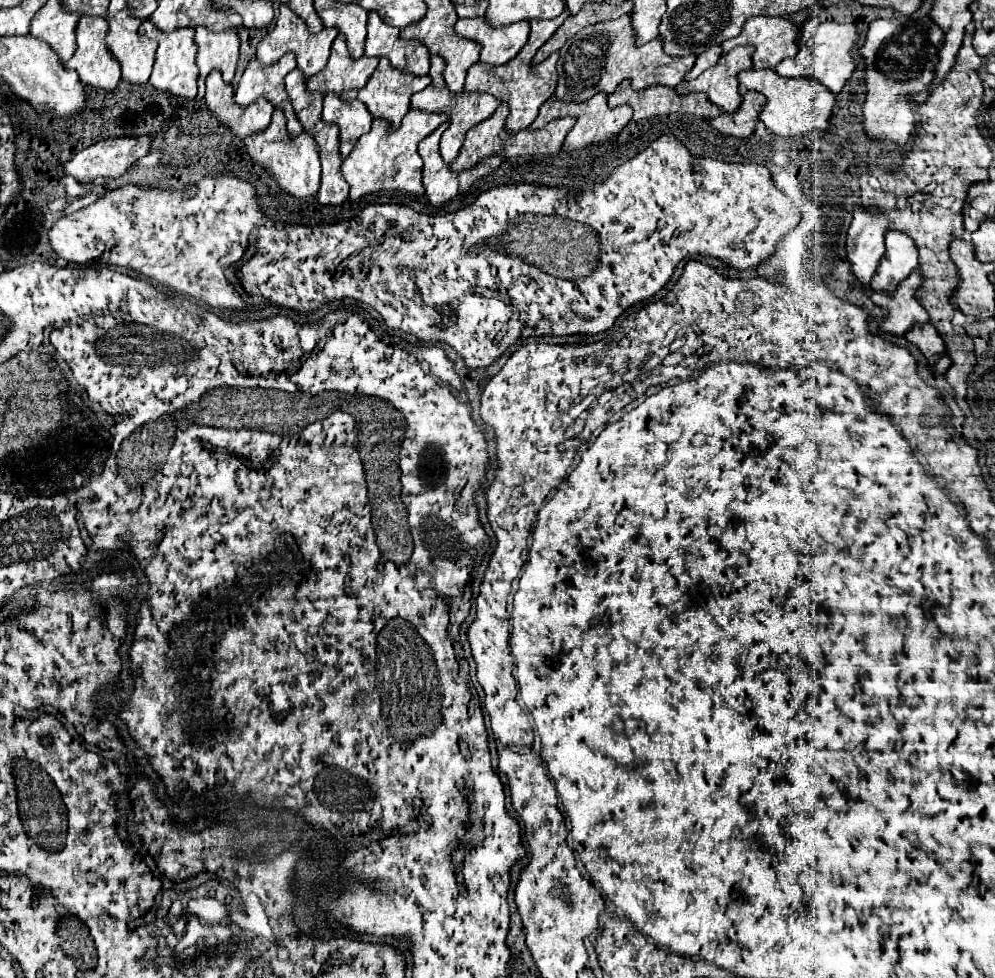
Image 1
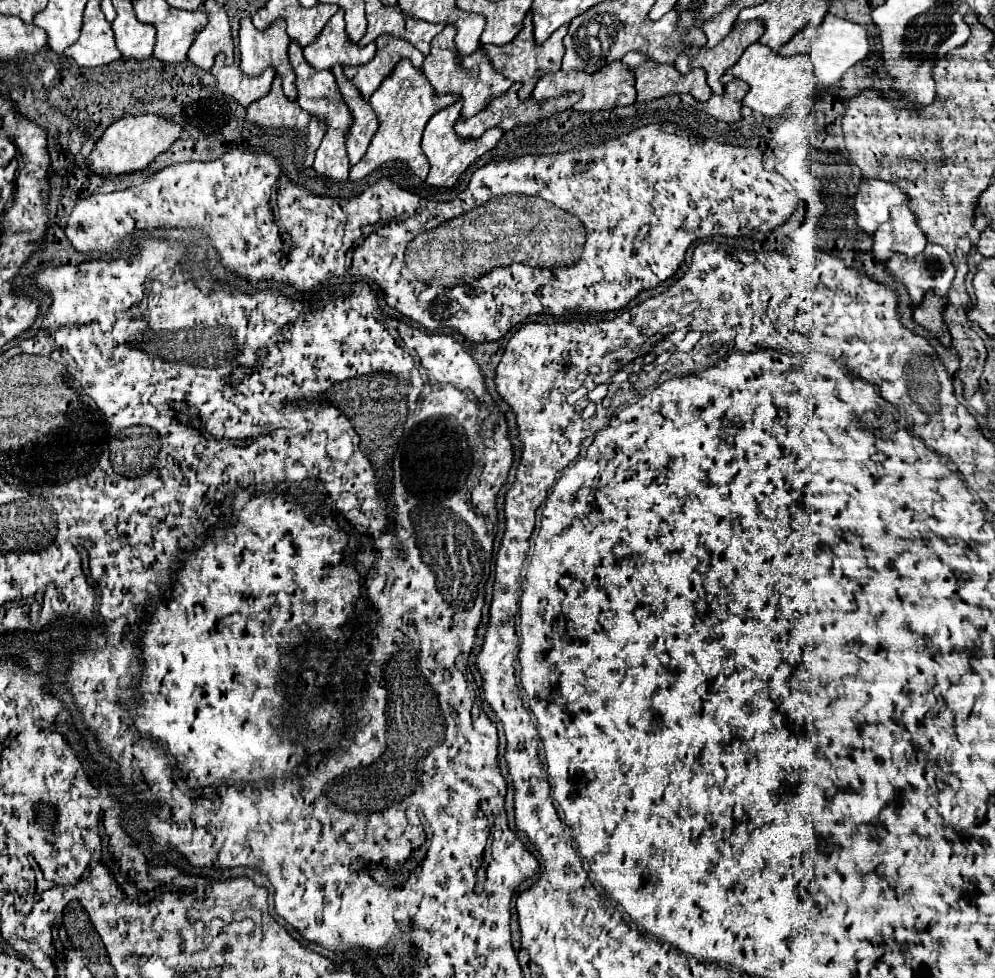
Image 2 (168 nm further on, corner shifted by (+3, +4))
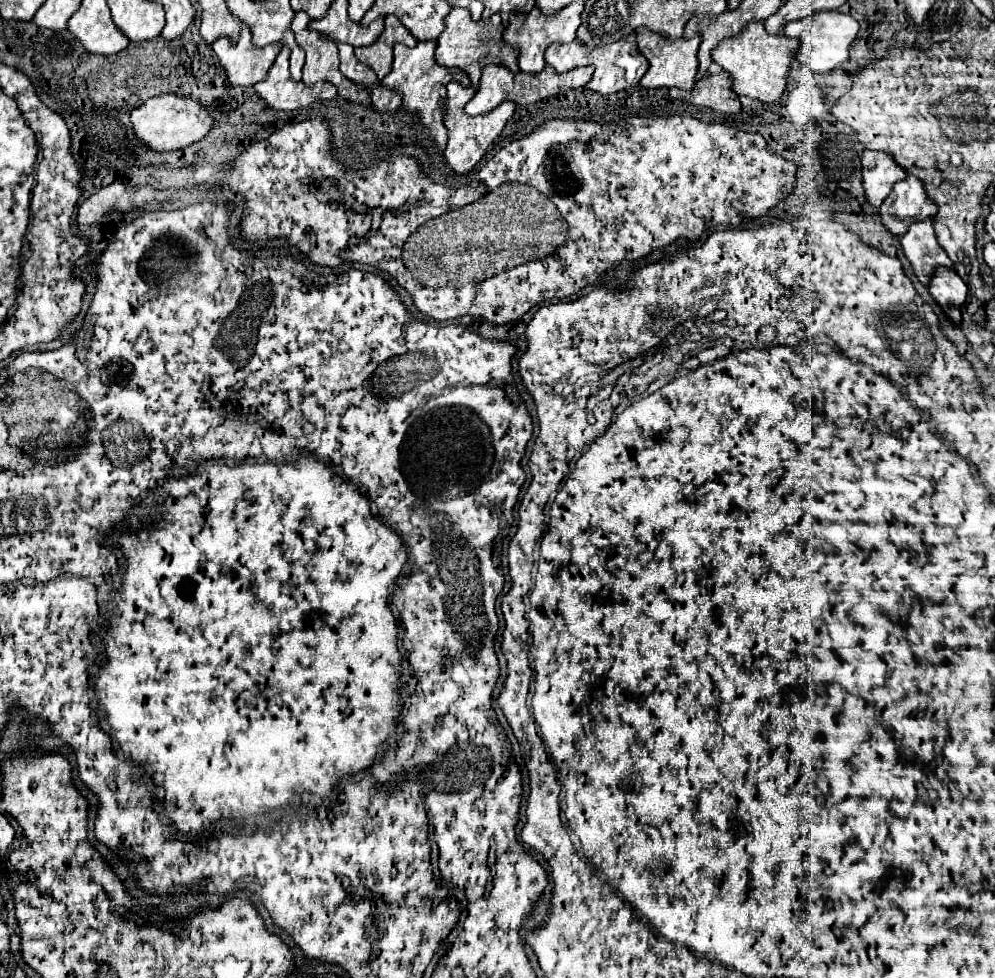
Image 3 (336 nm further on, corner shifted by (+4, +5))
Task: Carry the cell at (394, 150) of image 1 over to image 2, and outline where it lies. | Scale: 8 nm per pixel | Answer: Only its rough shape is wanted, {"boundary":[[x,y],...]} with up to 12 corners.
{"boundary":[[400,60],[370,98],[380,128],[352,166],[360,180],[388,160],[420,180],[428,118],[458,100]]}

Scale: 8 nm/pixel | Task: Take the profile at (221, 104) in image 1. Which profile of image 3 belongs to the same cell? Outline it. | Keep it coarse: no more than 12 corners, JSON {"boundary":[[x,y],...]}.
{"boundary":[[243,29],[213,51],[229,85],[251,87],[267,77],[281,45],[255,49]]}

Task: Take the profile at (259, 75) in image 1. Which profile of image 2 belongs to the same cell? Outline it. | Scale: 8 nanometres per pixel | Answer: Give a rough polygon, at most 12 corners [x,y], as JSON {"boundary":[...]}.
{"boundary":[[284,20],[256,30],[240,22],[240,68],[282,76],[284,94],[296,98],[296,74],[288,60]]}

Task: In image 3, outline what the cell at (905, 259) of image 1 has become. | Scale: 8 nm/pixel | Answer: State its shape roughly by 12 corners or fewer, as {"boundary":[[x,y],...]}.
{"boundary":[[909,175],[879,207],[893,237],[935,215],[923,183]]}

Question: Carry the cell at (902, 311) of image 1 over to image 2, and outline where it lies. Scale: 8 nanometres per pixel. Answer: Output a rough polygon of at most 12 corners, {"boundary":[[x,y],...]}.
{"boundary":[[932,242],[886,266],[914,304],[928,290],[946,294],[956,274],[948,252]]}

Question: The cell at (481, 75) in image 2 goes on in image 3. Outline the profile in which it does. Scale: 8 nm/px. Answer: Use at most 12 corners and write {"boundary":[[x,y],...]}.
{"boundary":[[447,15],[435,49],[441,67],[459,67],[479,89],[483,67],[517,73],[501,17]]}

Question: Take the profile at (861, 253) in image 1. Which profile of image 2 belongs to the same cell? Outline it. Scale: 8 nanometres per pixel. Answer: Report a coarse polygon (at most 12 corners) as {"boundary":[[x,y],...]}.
{"boundary":[[862,178],[856,196],[860,228],[872,236],[890,208],[906,202],[892,182]]}

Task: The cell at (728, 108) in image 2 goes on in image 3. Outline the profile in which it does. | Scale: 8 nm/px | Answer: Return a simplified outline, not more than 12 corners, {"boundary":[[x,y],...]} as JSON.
{"boundary":[[709,75],[681,99],[717,113],[739,113],[731,77]]}

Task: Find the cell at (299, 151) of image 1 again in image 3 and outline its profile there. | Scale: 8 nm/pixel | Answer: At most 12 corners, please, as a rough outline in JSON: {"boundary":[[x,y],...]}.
{"boundary":[[287,47],[255,85],[273,111],[295,111],[331,101],[331,85],[291,81]]}

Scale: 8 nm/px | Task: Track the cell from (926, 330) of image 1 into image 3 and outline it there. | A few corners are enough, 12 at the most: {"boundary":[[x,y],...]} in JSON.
{"boundary":[[953,269],[935,273],[929,293],[945,317],[961,323],[967,285]]}

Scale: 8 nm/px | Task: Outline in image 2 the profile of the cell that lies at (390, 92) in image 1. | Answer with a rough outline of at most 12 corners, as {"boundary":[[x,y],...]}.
{"boundary":[[390,34],[376,38],[372,62],[352,66],[350,80],[366,100],[402,58],[416,68],[424,54]]}

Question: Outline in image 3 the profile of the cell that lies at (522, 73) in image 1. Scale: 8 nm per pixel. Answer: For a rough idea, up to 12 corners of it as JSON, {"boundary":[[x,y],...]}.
{"boundary":[[583,5],[555,17],[537,7],[513,17],[505,43],[515,45],[519,69],[539,73],[551,43],[569,43]]}

